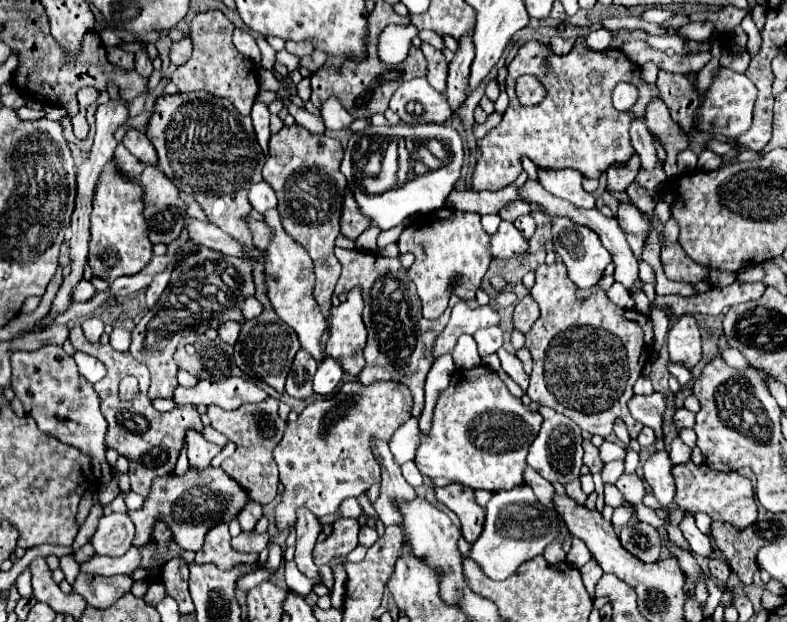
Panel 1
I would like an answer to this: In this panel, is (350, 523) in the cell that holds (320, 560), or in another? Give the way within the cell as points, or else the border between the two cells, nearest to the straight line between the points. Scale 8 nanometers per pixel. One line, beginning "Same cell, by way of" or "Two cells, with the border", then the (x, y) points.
Same cell, by way of (339, 530)

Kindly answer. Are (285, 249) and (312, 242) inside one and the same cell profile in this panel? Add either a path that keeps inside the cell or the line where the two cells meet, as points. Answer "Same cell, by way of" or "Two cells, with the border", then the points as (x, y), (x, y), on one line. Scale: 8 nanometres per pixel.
Two cells, with the border (278, 211), (283, 230), (291, 236), (294, 243), (297, 243), (300, 247), (304, 248), (304, 251), (307, 251), (308, 257), (311, 257), (316, 282)

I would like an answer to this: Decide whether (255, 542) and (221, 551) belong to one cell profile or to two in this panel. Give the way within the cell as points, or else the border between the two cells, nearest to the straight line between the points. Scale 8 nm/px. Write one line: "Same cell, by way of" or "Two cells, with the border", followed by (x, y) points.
Two cells, with the border (232, 538), (232, 540), (230, 541), (230, 545), (235, 552), (258, 553)

